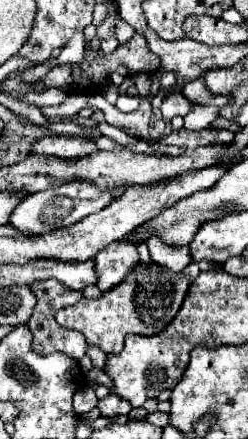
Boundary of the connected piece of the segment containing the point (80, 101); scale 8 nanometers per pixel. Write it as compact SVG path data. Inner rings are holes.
M69 93L67 99L59 105L51 105L43 109L45 117L73 117L83 107L87 107L87 97L83 93Z

